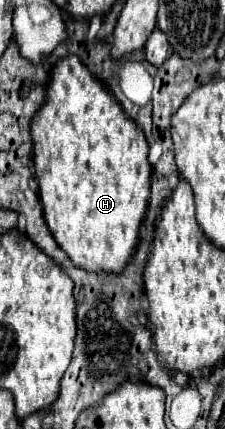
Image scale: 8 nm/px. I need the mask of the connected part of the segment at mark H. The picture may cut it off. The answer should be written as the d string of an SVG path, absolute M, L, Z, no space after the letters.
M66 56L52 68L46 88L46 104L32 120L32 138L40 202L54 240L74 266L92 272L120 274L138 244L140 224L150 198L152 166L148 162L148 142L144 132L126 116L120 104L112 100L104 84L90 74L78 56Z

